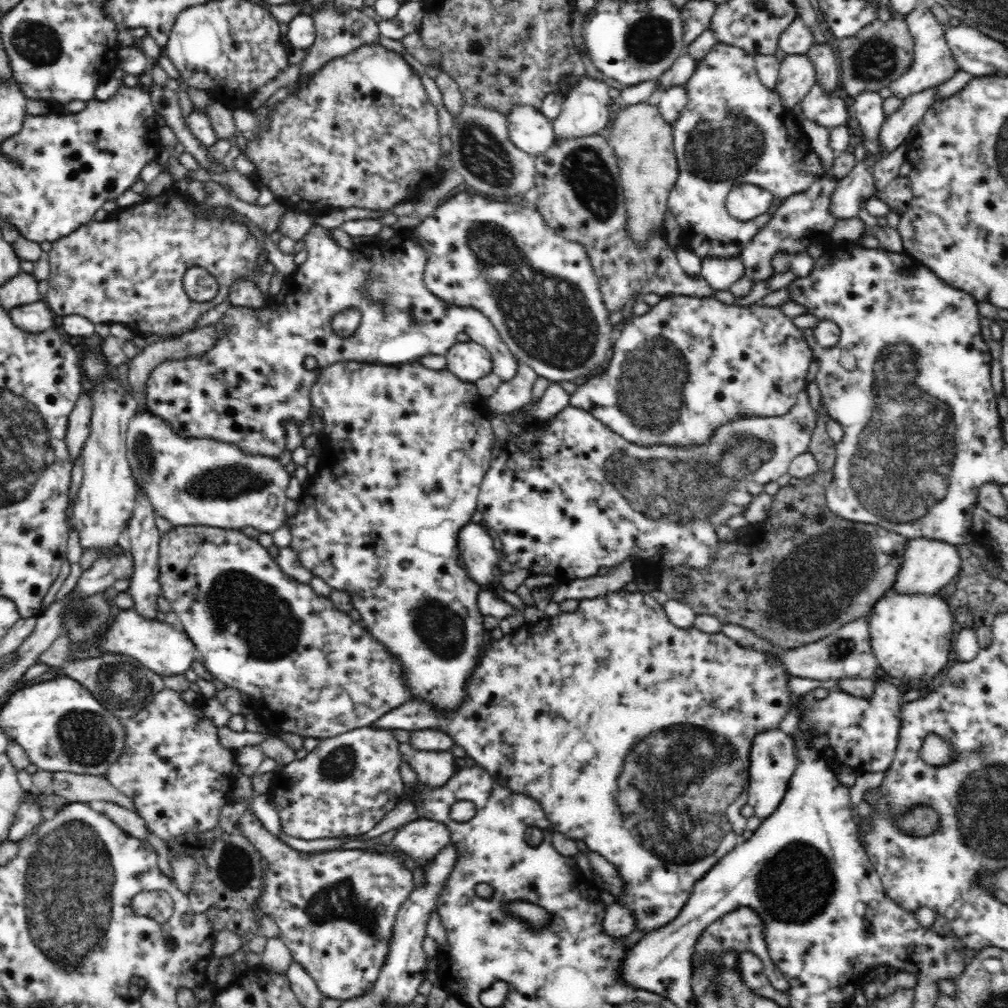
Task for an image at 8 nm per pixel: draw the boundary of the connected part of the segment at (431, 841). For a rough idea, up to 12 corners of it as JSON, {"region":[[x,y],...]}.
{"region":[[419,818],[393,845],[426,866],[450,843],[447,826]]}

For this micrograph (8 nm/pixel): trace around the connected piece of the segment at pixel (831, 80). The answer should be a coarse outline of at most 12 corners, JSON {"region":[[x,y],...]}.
{"region":[[827,42],[812,44],[806,55],[816,69],[816,83],[834,95],[839,58]]}

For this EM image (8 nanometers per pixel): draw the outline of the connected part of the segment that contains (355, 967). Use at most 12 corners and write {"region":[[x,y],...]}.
{"region":[[244,809],[259,914],[323,995],[362,997],[415,888],[399,854],[301,853]]}

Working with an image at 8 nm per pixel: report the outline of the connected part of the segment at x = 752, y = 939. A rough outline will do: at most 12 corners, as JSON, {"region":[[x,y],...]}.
{"region":[[738,907],[706,927],[694,946],[692,970],[726,951],[761,958],[772,986],[788,981],[770,958],[765,924]]}

